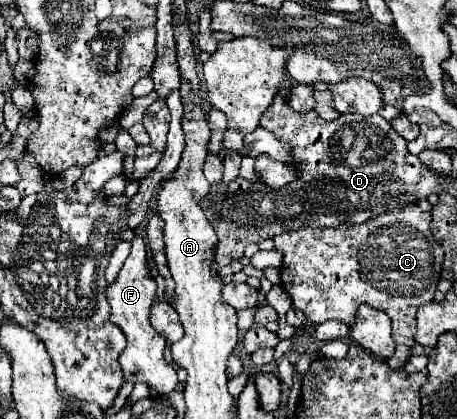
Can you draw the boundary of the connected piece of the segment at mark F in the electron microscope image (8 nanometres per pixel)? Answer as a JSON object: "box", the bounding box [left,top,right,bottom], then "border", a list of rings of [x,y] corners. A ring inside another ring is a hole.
{"box":[106,234,178,396],"border":[[[136,234],[130,244],[132,244],[130,256],[126,258],[116,280],[112,284],[108,284],[108,288],[106,288],[108,290],[106,298],[108,298],[110,308],[112,308],[110,320],[128,338],[128,346],[120,354],[120,366],[122,366],[124,382],[146,382],[156,392],[156,396],[168,396],[176,388],[178,376],[176,376],[176,370],[164,360],[166,340],[150,326],[150,320],[148,320],[150,306],[156,300],[156,280],[150,276],[144,238],[140,234]]]}

